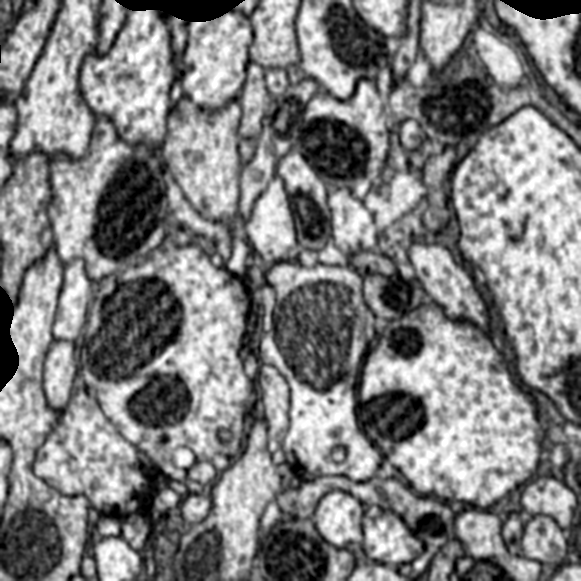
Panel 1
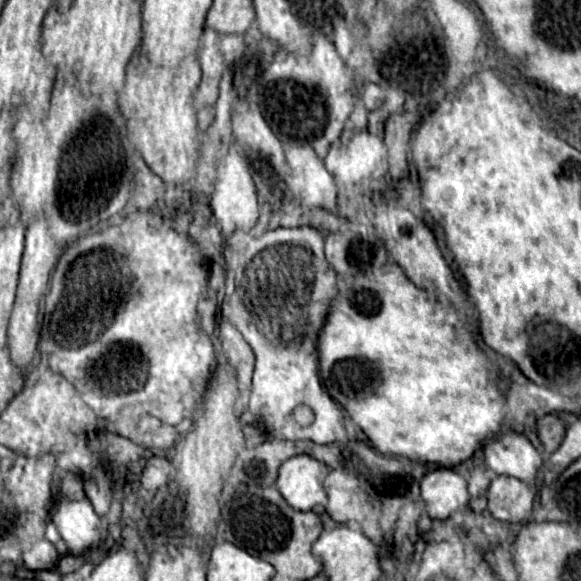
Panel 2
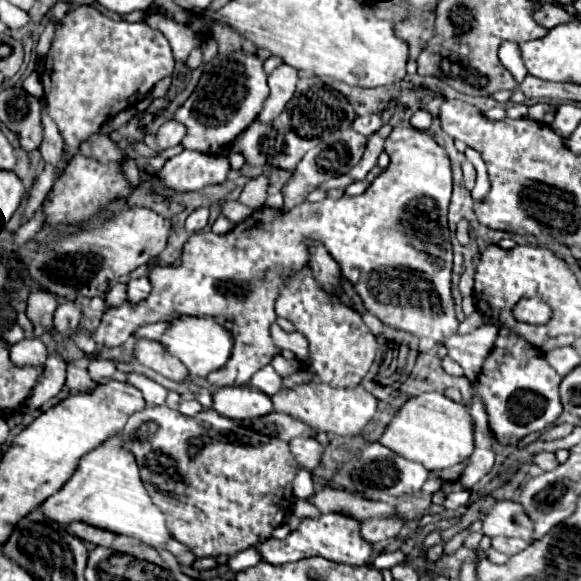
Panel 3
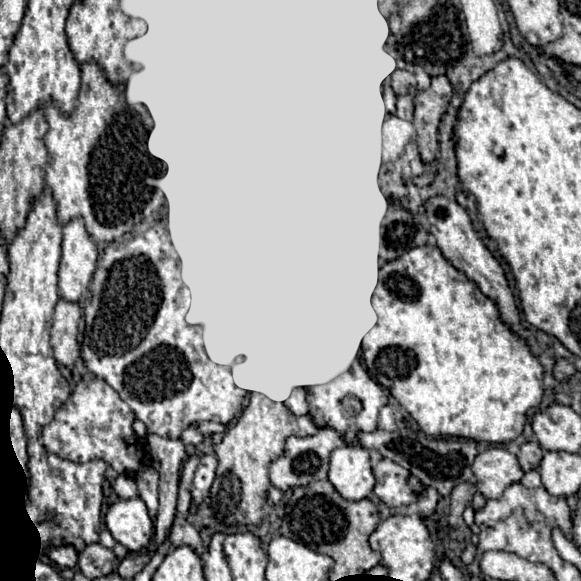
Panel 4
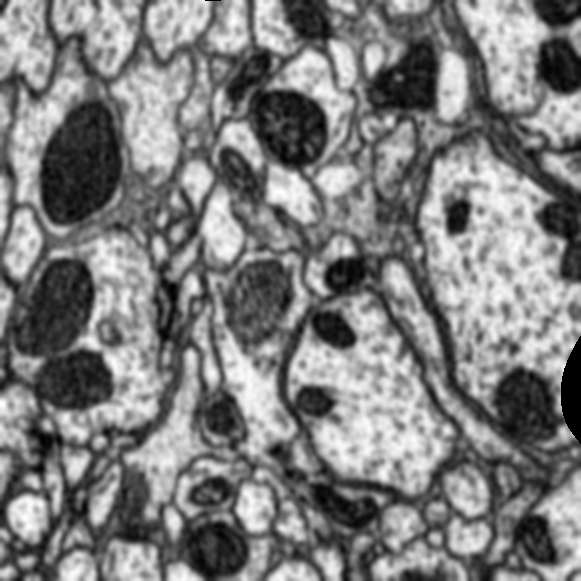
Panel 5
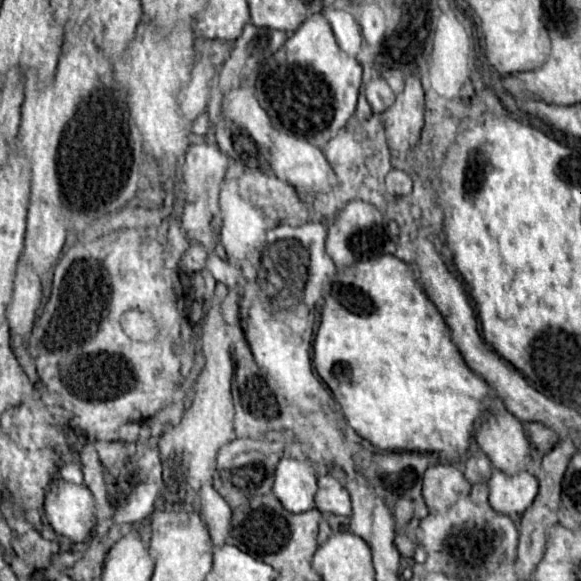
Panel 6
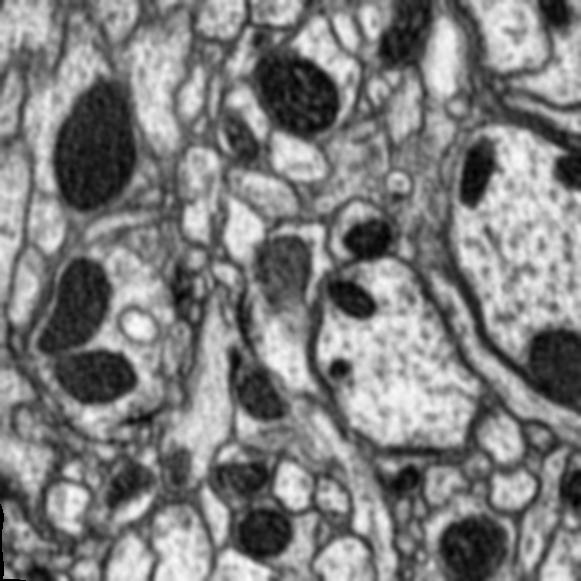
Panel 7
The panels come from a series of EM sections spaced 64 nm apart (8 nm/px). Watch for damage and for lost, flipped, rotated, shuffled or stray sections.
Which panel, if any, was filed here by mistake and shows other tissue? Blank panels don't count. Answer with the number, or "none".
3

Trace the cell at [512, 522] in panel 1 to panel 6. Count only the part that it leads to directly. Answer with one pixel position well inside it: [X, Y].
[478, 470]

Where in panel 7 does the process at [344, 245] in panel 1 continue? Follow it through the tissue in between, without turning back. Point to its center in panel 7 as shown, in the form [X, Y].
[299, 160]

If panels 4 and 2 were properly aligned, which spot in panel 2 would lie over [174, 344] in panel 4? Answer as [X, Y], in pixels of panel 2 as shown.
[131, 343]

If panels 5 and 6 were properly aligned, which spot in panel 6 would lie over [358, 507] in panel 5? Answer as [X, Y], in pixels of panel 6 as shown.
[399, 475]

